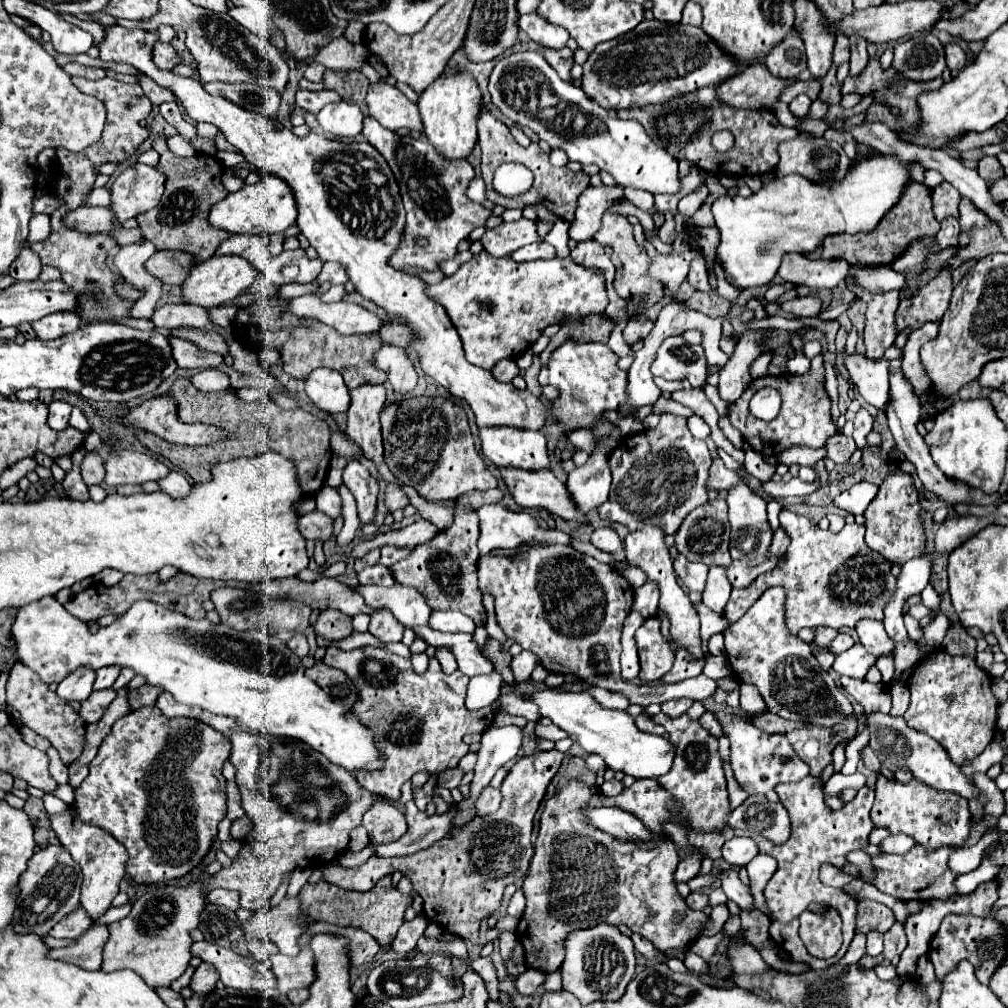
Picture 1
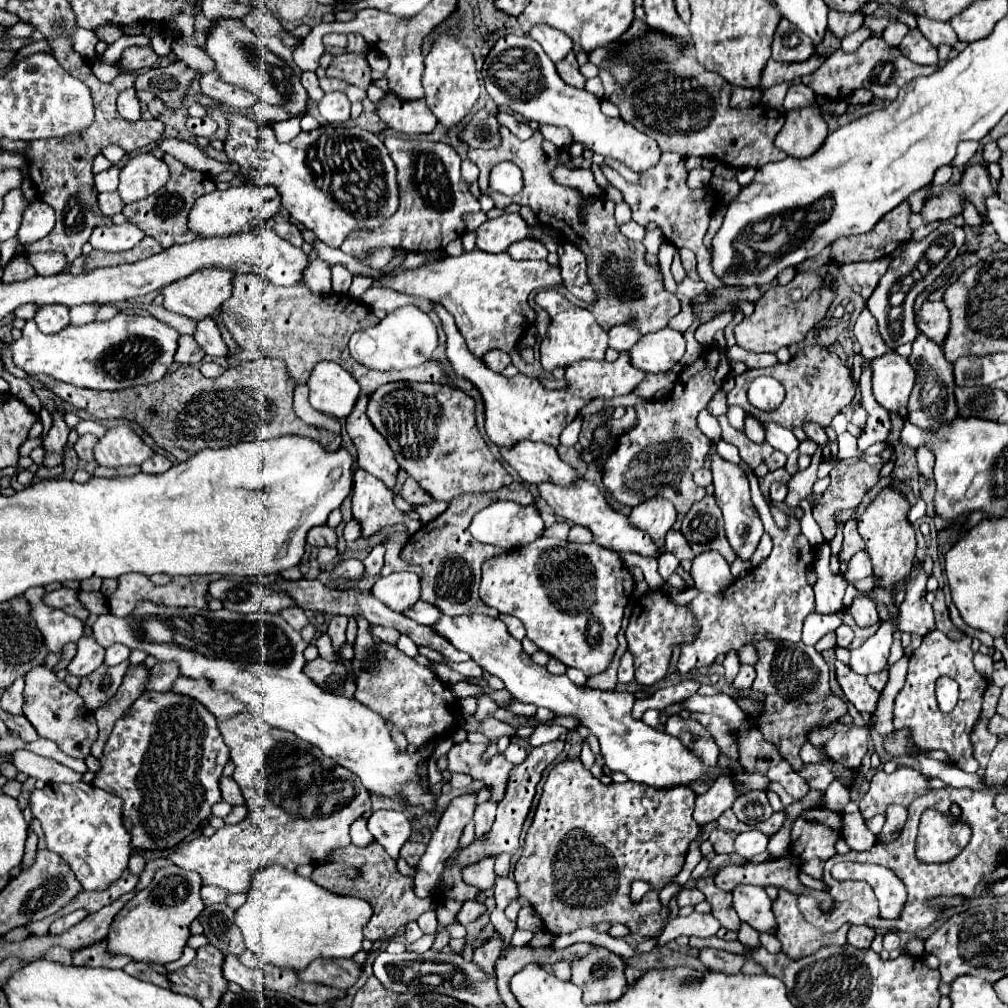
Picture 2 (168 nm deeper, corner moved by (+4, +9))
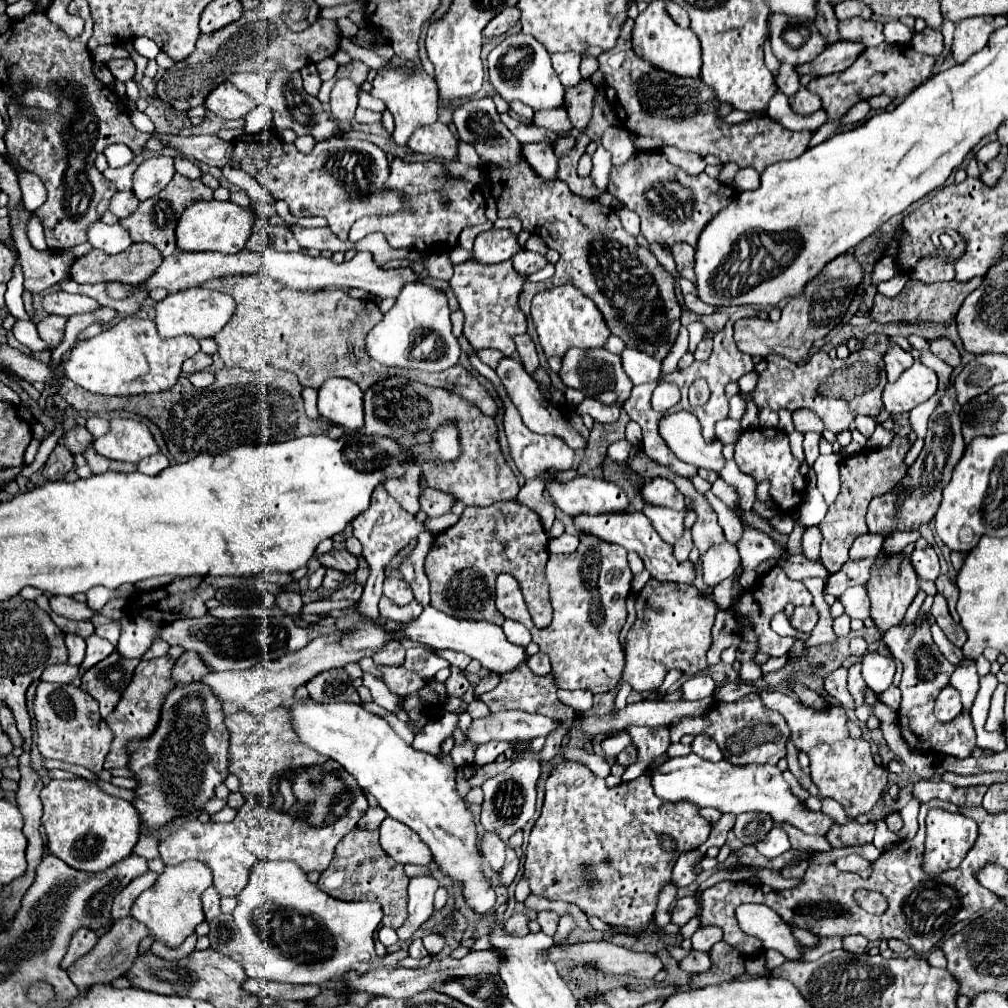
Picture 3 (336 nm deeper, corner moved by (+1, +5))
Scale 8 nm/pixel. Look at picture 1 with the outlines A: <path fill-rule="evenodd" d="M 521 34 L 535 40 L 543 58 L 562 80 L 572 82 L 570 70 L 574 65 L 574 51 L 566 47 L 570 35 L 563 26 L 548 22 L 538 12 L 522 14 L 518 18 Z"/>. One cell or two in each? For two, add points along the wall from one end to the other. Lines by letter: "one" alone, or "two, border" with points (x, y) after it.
A: two, border (537, 46), (551, 47), (565, 47)

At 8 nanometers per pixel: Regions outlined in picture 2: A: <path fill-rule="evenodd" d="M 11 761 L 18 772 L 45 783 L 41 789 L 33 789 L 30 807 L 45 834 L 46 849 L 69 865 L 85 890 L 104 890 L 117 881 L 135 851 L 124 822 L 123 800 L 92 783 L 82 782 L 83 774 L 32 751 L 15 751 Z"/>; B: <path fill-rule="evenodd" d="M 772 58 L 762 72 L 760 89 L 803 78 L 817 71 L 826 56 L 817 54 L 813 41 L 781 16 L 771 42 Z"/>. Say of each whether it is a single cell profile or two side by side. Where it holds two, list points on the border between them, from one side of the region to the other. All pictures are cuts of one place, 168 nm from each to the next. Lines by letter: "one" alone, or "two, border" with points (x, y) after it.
A: two, border (81, 782), (63, 782), (45, 783)
B: two, border (815, 51), (811, 56), (800, 62), (784, 62), (772, 58)

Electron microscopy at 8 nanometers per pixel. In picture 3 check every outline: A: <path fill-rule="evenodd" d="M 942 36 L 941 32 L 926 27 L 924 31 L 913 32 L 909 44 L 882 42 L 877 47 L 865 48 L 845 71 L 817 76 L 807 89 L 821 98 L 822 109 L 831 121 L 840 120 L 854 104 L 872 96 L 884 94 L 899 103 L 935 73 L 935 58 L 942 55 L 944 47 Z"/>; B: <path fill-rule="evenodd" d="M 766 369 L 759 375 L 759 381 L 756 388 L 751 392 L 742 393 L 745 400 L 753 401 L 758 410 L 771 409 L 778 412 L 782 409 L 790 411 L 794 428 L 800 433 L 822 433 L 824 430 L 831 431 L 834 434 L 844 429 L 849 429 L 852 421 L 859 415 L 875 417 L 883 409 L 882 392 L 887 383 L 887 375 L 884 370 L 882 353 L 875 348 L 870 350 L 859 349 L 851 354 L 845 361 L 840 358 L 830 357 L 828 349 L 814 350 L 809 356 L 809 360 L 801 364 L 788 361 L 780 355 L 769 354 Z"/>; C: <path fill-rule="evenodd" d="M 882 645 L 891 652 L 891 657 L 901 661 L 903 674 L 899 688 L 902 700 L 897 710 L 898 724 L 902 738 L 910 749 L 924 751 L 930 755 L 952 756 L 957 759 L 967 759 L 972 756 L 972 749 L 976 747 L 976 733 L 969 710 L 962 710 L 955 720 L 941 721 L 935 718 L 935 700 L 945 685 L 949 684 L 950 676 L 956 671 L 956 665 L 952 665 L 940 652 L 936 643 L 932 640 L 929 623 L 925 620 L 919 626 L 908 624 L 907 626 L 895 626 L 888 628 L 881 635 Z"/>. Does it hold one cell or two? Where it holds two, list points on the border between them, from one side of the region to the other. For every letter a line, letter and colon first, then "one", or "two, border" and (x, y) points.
A: two, border (908, 45), (918, 52), (927, 53), (934, 58)
B: two, border (791, 413), (799, 408), (808, 408), (821, 420), (825, 429)
C: one

